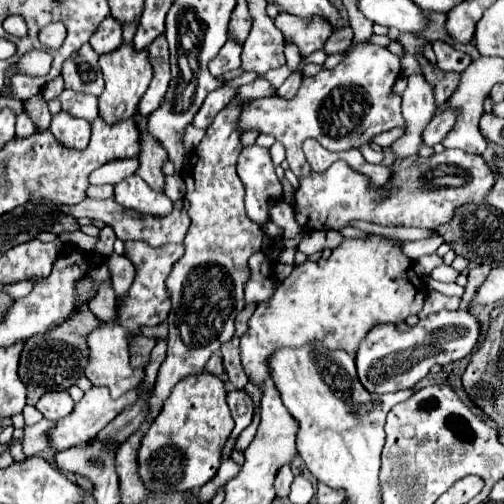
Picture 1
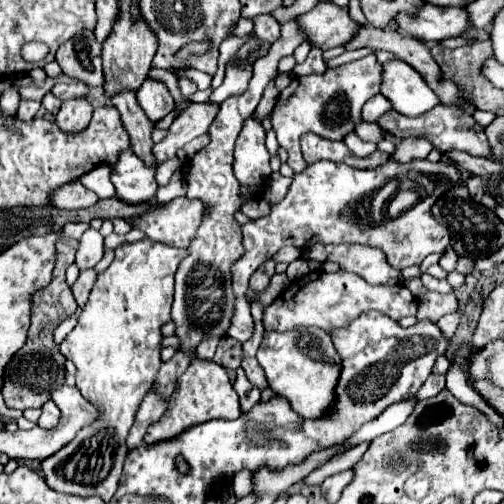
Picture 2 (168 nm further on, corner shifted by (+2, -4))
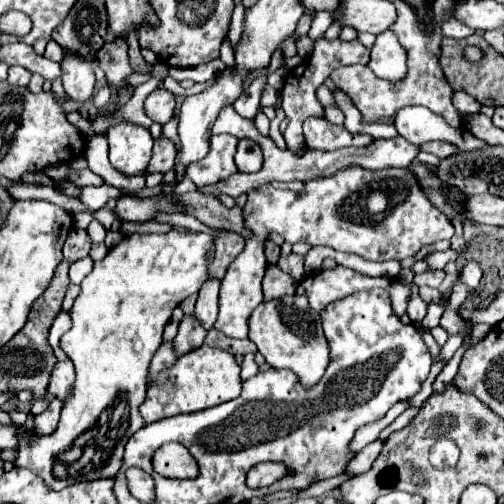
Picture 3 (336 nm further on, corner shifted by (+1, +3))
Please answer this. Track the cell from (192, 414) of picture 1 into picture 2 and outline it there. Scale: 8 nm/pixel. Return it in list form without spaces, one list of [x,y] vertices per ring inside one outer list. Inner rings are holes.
[[[196,356],[188,366],[188,370],[178,378],[178,384],[168,400],[168,408],[164,416],[148,428],[144,442],[152,444],[158,440],[166,440],[170,436],[178,436],[178,432],[202,424],[206,420],[216,420],[216,418],[234,420],[238,416],[240,416],[240,402],[238,402],[238,394],[232,388],[228,372],[220,364]]]

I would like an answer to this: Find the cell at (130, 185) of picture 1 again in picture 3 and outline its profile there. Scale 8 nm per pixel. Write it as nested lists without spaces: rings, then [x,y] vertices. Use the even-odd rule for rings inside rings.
[[[131,123],[115,125],[107,131],[109,161],[123,175],[145,175],[153,153],[153,137],[147,129]]]

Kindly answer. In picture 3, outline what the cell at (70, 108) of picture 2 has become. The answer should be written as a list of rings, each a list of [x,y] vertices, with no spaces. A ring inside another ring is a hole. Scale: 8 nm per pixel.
[[[67,53],[61,63],[61,69],[63,69],[63,87],[69,99],[75,103],[87,103],[93,97],[95,89],[95,75],[91,63],[81,61],[73,53]]]

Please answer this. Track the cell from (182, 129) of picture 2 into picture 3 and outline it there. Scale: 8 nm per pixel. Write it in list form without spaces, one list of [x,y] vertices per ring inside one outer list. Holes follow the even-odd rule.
[[[157,137],[155,139],[155,147],[153,147],[153,159],[149,163],[147,173],[167,173],[175,163],[175,155],[173,155],[173,141],[165,139],[165,137]]]

